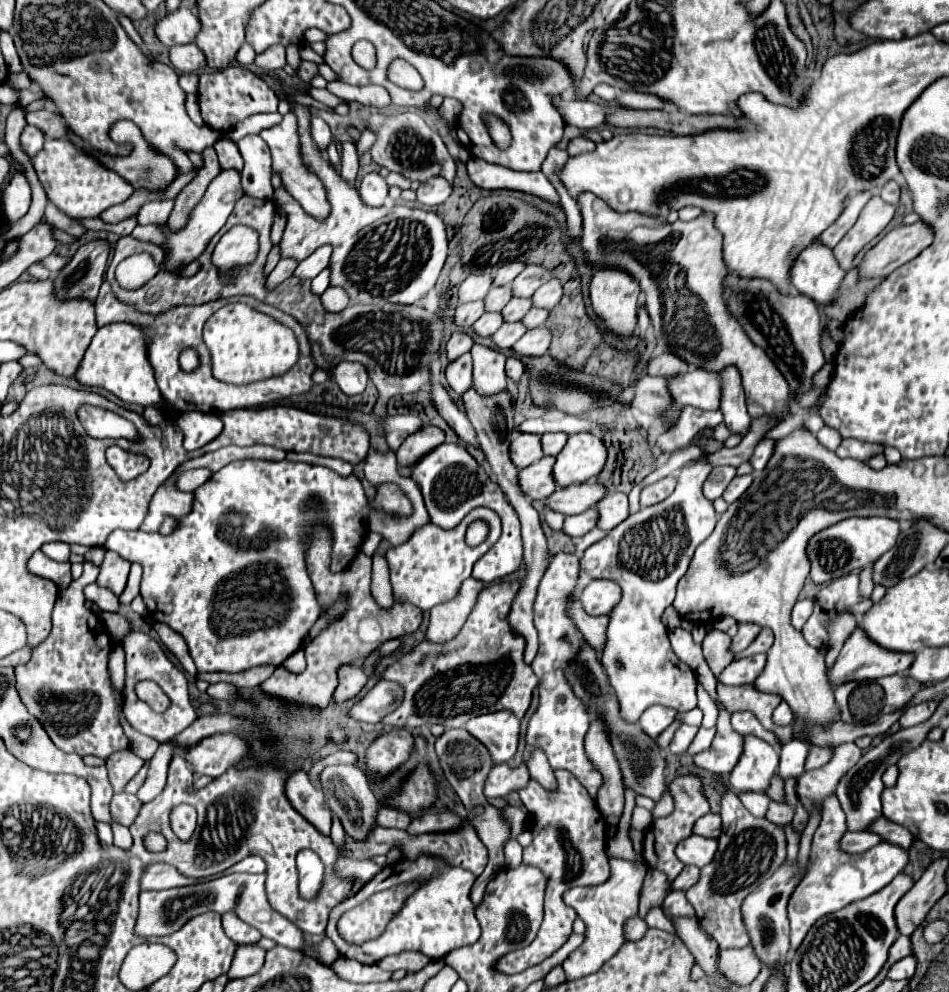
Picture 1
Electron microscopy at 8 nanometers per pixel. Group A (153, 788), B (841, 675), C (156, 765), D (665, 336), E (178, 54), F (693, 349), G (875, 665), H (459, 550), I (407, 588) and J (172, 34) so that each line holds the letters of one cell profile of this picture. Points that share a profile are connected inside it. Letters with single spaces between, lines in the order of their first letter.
A C
B G
D F
E
H I
J

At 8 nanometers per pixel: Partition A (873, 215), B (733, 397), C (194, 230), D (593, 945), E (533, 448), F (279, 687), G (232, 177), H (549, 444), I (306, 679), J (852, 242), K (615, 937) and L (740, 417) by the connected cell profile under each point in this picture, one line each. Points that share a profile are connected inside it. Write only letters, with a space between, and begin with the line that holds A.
A J
B L
C G
D K
E
F I
H

